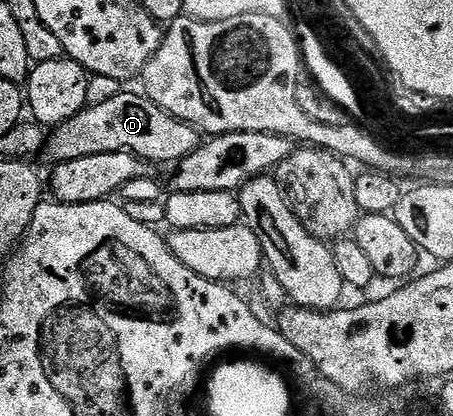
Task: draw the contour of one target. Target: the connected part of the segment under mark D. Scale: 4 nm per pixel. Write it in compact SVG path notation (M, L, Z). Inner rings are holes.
M119 91L112 99L104 99L87 104L85 109L80 110L72 119L68 119L63 125L53 126L50 138L44 141L44 153L51 157L51 162L71 161L72 159L84 159L88 155L104 155L105 153L131 153L147 163L153 161L171 161L177 163L183 161L192 151L196 151L200 144L200 134L188 123L168 115L156 103L152 103L145 95L137 97L134 93Z

